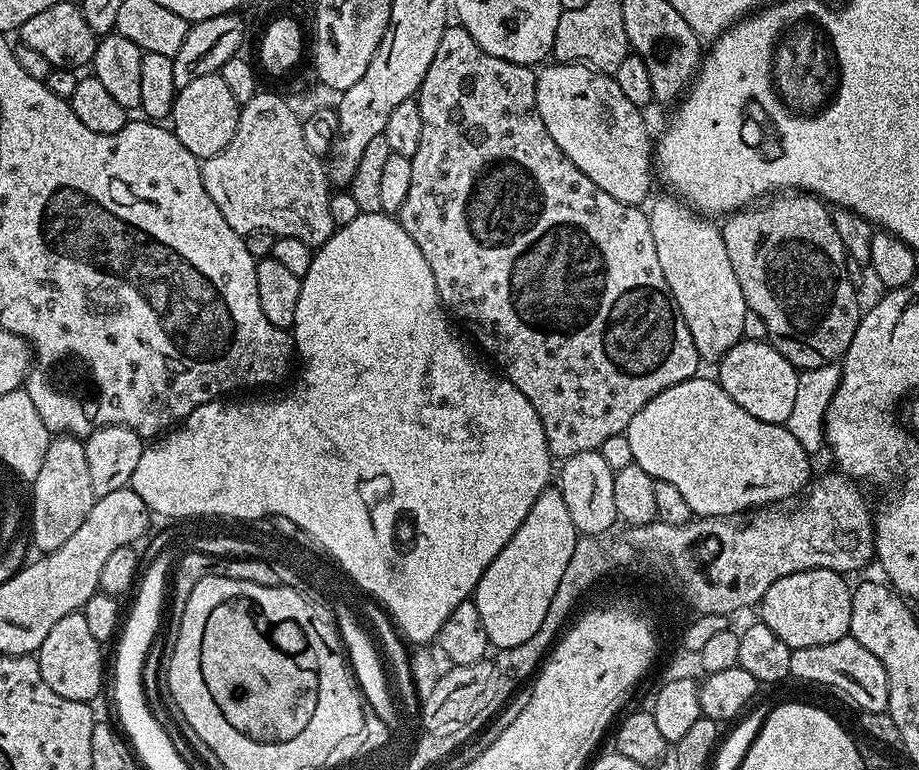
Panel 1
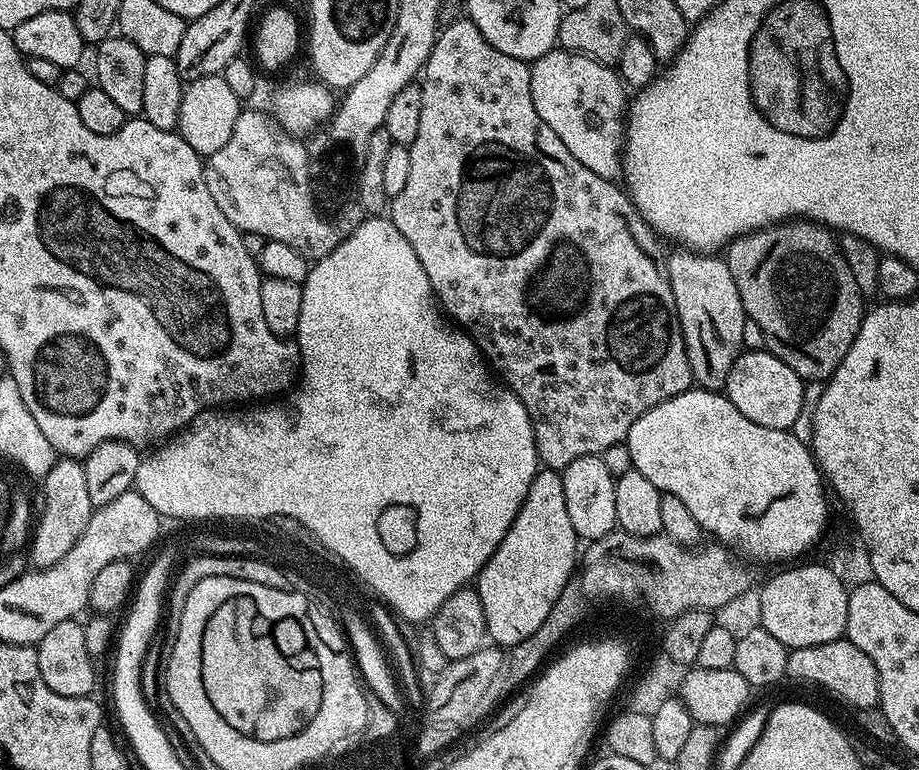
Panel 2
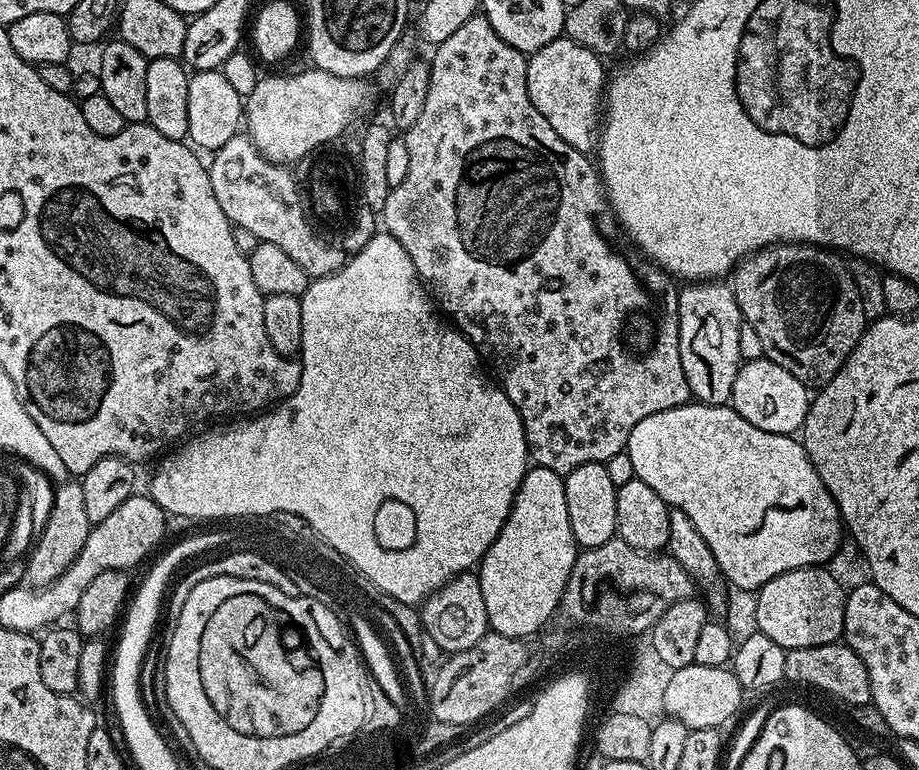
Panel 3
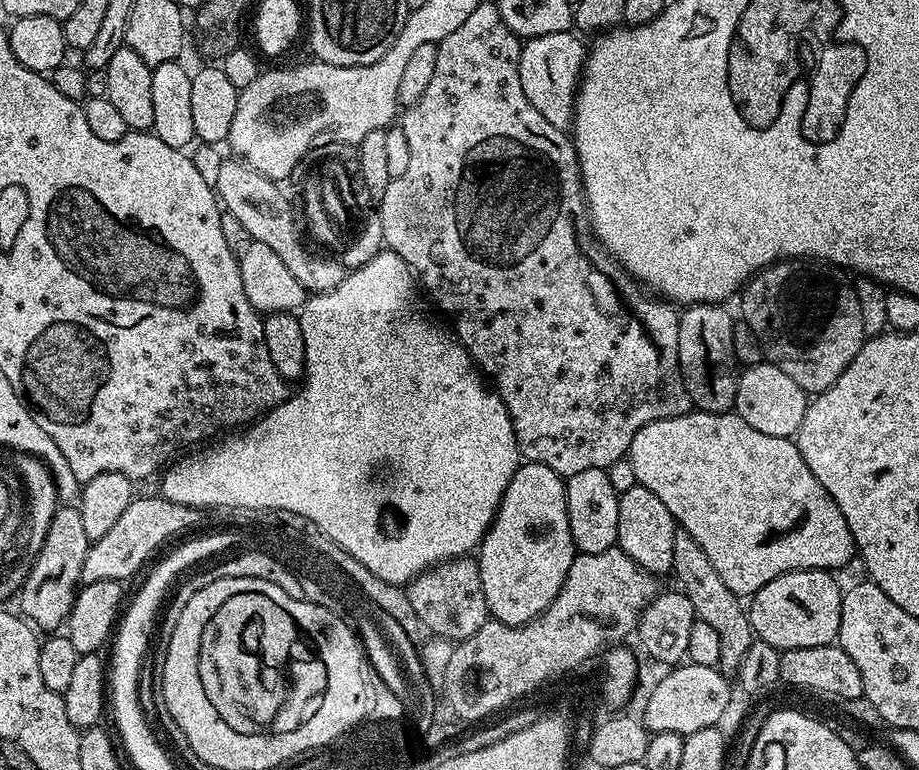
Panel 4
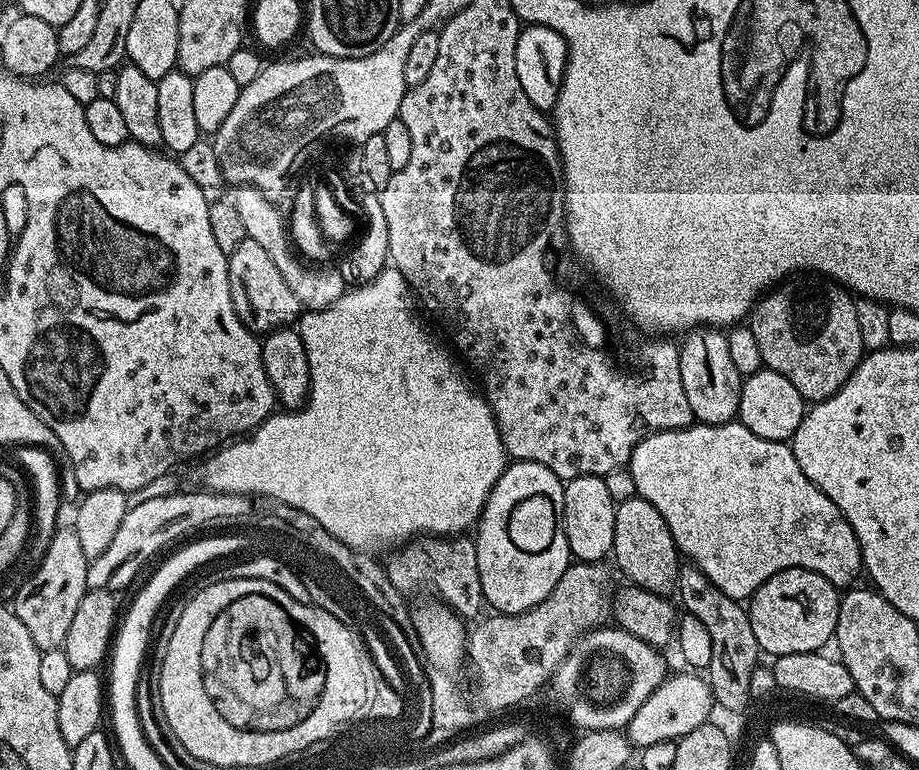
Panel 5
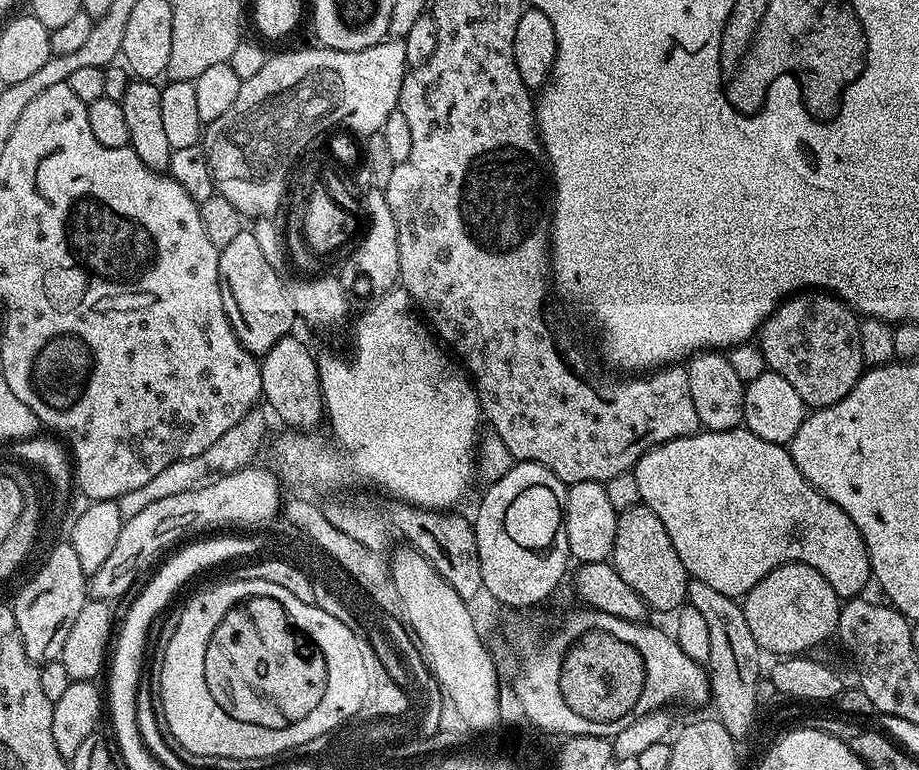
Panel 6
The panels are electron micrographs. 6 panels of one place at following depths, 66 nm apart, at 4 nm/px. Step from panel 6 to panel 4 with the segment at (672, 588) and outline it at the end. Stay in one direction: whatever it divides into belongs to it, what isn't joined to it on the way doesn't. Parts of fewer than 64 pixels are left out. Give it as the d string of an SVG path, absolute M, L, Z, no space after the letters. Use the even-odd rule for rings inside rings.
M636 483L630 490L620 493L616 542L639 568L657 578L663 577L663 572L671 573L677 531L678 525L670 510L666 510L666 502L661 502L654 490L646 490Z

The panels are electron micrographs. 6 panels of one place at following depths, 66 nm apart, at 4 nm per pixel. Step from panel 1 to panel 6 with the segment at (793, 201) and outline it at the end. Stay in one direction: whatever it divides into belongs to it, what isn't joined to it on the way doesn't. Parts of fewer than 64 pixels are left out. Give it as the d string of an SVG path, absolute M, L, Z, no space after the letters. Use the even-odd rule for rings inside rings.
M812 290L807 294L796 294L781 300L779 306L761 324L758 343L768 363L768 371L777 372L779 376L786 378L786 382L794 386L798 398L802 398L804 405L812 410L829 408L834 406L834 402L842 402L842 398L846 398L846 394L854 390L860 375L866 371L857 313L843 300L824 290Z

